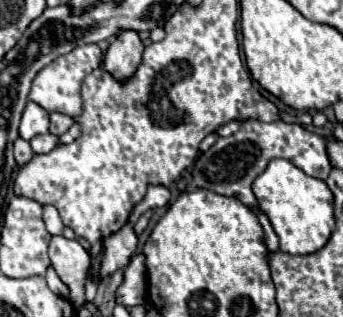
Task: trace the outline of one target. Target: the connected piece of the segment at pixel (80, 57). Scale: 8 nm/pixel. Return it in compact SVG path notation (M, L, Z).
M97 44L77 46L69 54L63 54L59 58L55 58L49 66L45 66L35 76L35 80L31 84L29 100L35 100L35 104L41 104L47 112L61 112L61 114L67 114L71 118L77 116L79 110L81 110L81 98L79 98L81 82L87 74L91 74L95 68L101 66L101 60L103 60L103 54L101 54Z

